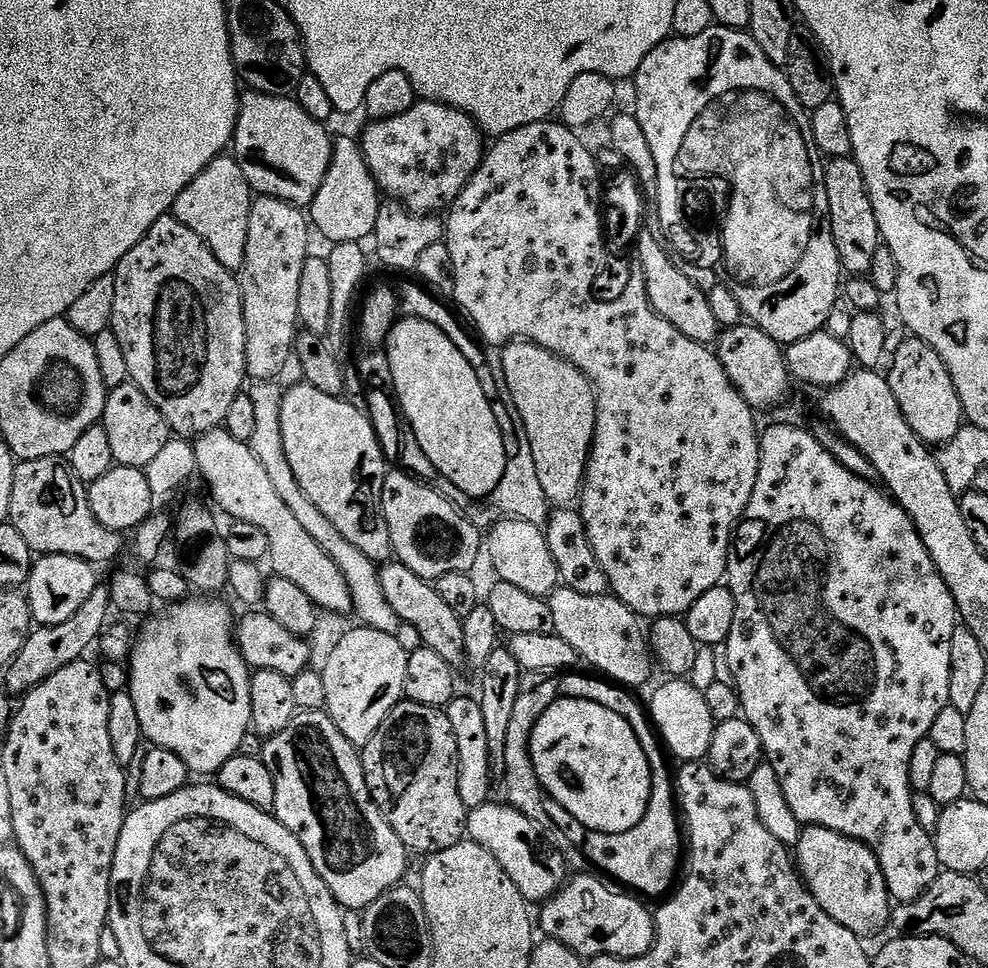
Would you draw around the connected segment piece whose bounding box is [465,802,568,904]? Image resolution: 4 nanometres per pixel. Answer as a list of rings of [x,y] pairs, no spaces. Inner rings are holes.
[[[489,802],[471,809],[465,833],[476,844],[490,850],[499,865],[509,874],[510,880],[518,886],[524,900],[530,904],[542,904],[553,898],[564,886],[568,878],[567,864],[559,848],[545,838],[536,824],[507,803],[499,803]]]

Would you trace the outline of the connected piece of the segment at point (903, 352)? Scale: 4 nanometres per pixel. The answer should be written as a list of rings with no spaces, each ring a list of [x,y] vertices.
[[[907,338],[896,348],[892,356],[892,369],[886,372],[890,390],[898,398],[898,406],[914,434],[929,446],[939,446],[950,442],[954,434],[965,423],[964,407],[954,390],[954,378],[946,370],[946,362],[926,342]]]

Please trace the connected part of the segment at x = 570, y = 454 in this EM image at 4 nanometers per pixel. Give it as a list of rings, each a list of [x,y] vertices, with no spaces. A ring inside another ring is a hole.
[[[513,340],[512,343],[503,345],[500,357],[502,358],[502,374],[506,374],[506,386],[510,390],[510,404],[515,415],[522,418],[522,426],[526,426],[526,438],[530,438],[530,451],[534,453],[534,467],[538,470],[538,479],[542,481],[542,490],[546,490],[546,498],[552,506],[572,506],[579,501],[580,491],[584,489],[584,475],[588,469],[588,455],[592,452],[592,439],[596,433],[596,389],[588,380],[588,375],[578,370],[563,356],[546,350],[528,340]]]

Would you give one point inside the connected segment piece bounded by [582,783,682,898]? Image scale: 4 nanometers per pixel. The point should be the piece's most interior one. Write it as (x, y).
(645, 859)

